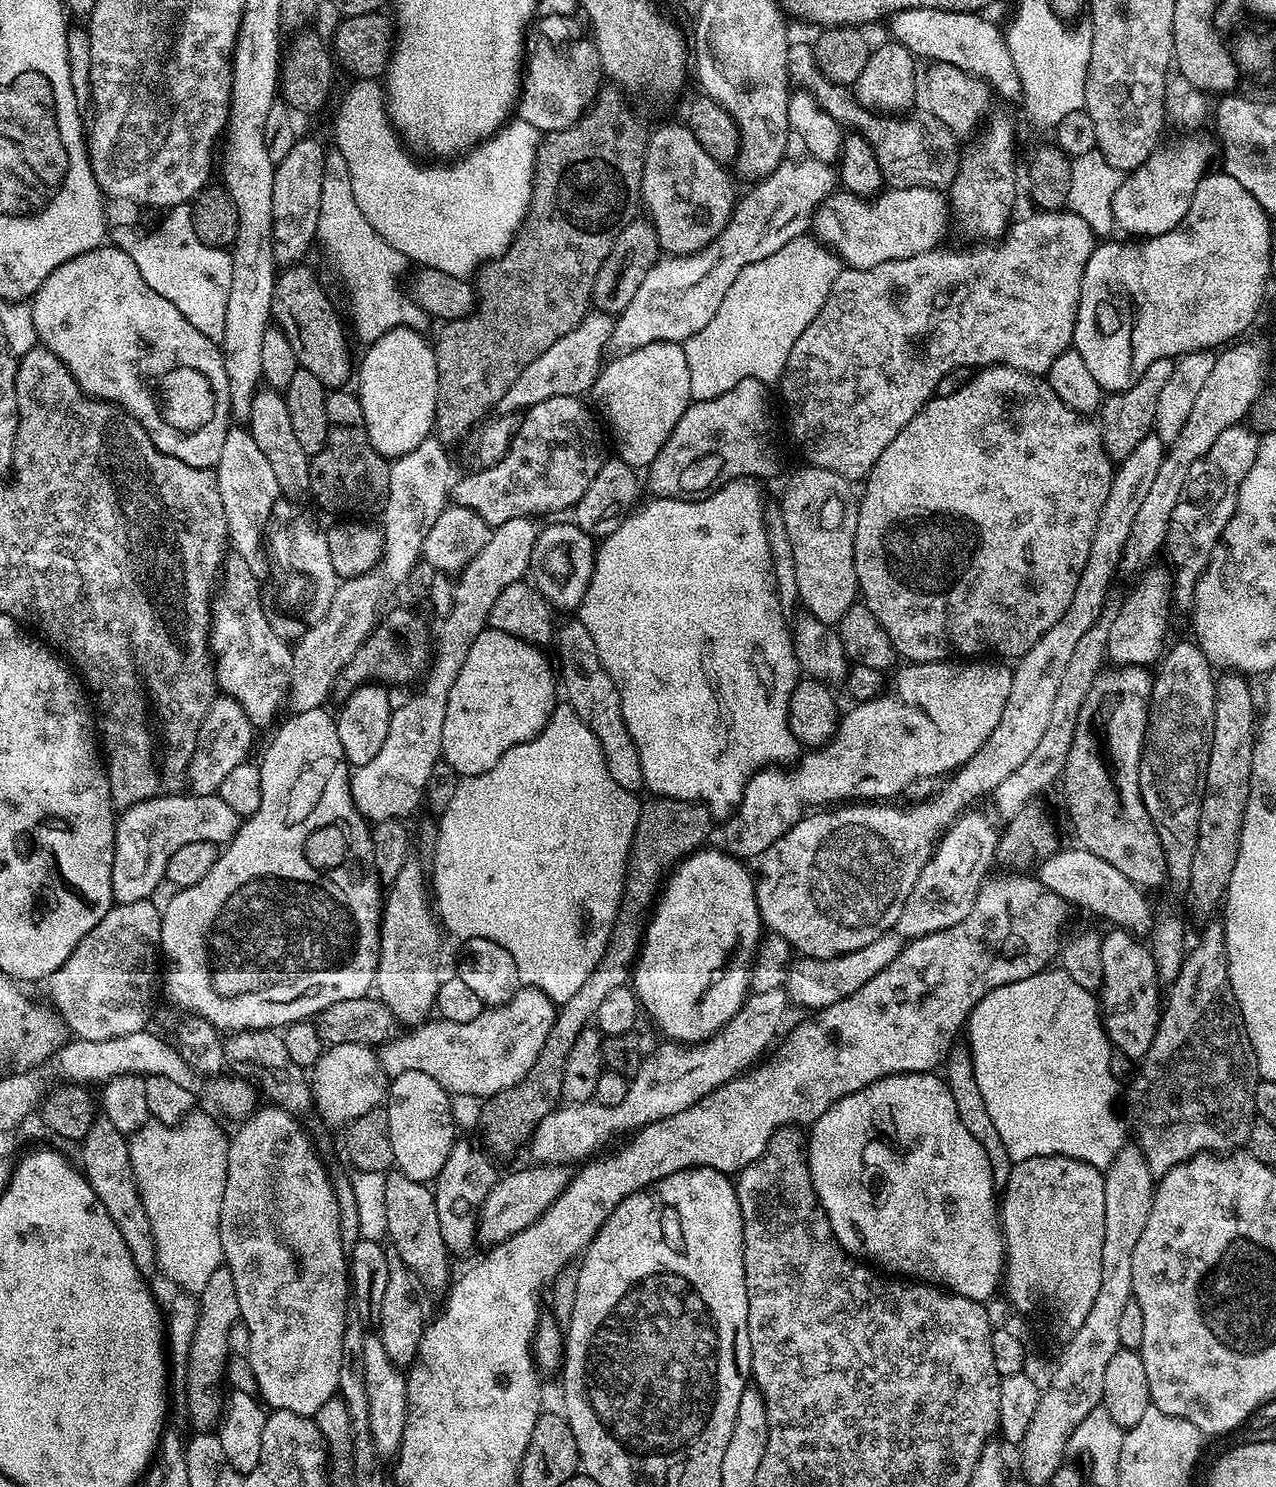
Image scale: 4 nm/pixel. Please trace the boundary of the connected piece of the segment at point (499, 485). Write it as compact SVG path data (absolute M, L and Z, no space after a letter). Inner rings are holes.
M580 396L548 398L538 402L523 413L520 429L514 442L502 458L502 462L481 467L481 472L472 472L450 488L450 500L455 507L466 507L480 515L488 525L510 522L510 518L540 518L543 512L560 512L563 508L575 509L576 503L586 494L586 486L594 482L594 474L602 470L606 459L604 436L592 417L592 412L583 404Z

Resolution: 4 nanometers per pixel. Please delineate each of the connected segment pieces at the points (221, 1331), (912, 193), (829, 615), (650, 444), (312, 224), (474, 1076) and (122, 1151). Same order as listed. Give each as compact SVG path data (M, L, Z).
M227 1266L214 1270L206 1286L198 1293L199 1308L193 1344L189 1350L186 1390L188 1390L188 1420L196 1430L212 1430L222 1419L225 1397L220 1396L220 1382L225 1379L225 1368L230 1357L228 1335L240 1320L238 1290L234 1290L234 1274Z
M888 188L875 199L837 190L820 203L820 208L812 218L811 231L815 239L831 248L847 267L873 268L882 266L882 262L914 258L923 252L933 251L943 241L940 239L948 224L950 228L950 201L939 188Z
M804 466L789 482L784 497L778 500L782 522L786 522L786 534L790 534L790 546L794 549L794 570L798 570L800 604L808 607L805 609L809 615L829 626L839 625L846 610L850 610L850 606L858 600L854 538L860 510L857 497L852 497L852 488L848 479L834 474L834 470Z
M650 342L634 352L626 352L609 359L600 370L596 380L594 395L612 427L612 436L616 439L615 455L631 468L644 470L658 457L662 446L670 438L671 431L682 418L682 414L693 402L690 390L690 366L686 366L686 354L683 347L674 346L670 342Z
M299 137L286 158L275 165L271 194L273 222L273 260L289 266L303 261L312 242L317 239L317 224L321 210L322 174L325 147L314 138Z
M521 986L504 1004L489 1007L482 1014L478 1014L474 1022L459 1024L439 1018L425 1019L411 1030L379 1045L378 1055L384 1073L390 1078L406 1074L406 1070L418 1070L422 1074L430 1074L430 1078L434 1078L434 1082L438 1082L438 1086L445 1088L449 1094L455 1094L457 1097L460 1095L487 1098L526 1078L530 1066L534 1066L534 1056L526 1062L522 1054L526 1050L536 1050L536 1053L542 1050L542 1042L546 1042L546 1034L550 1034L550 1026L554 1026L556 1010L557 1005L553 1004L546 994L542 994L536 988Z
M103 1114L97 1115L90 1130L86 1130L84 1139L79 1141L78 1164L98 1202L106 1206L106 1214L110 1214L114 1226L118 1226L118 1234L122 1234L122 1242L126 1242L126 1250L130 1250L130 1258L134 1259L135 1268L141 1276L148 1278L152 1272L154 1274L157 1271L156 1243L150 1230L150 1218L146 1218L146 1210L142 1206L140 1191L134 1178L128 1142L129 1137L115 1129L110 1118Z

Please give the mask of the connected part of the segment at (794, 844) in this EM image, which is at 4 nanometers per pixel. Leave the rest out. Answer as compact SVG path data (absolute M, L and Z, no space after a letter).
M1160 442L1150 443L1136 445L1128 457L1115 465L1110 494L1106 494L1106 502L1102 502L1094 538L1090 542L1090 555L1086 558L1086 566L1082 568L1082 574L1078 578L1074 599L1066 608L1066 614L1062 614L1062 618L1058 618L1058 622L1054 622L1054 626L1050 626L1050 630L1046 630L1046 634L1042 634L1042 638L1034 642L1031 650L1015 661L1010 698L1006 698L1002 718L998 726L994 726L990 738L986 738L986 742L974 754L974 758L966 761L941 783L945 784L941 786L937 796L932 796L913 808L895 808L892 802L852 802L847 806L833 807L831 810L816 810L805 814L793 828L782 834L782 838L778 838L778 842L774 842L774 846L770 846L770 850L766 850L764 855L759 857L756 901L763 927L768 932L777 932L779 936L786 938L786 942L790 942L801 957L829 960L847 952L856 952L862 946L870 946L874 938L896 927L904 913L906 898L910 898L914 882L918 882L918 878L924 875L924 866L931 861L941 835L948 831L957 816L977 803L975 800L979 796L987 797L1033 753L1046 731L1046 726L1049 725L1054 698L1057 697L1062 674L1073 657L1074 646L1078 638L1086 633L1086 630L1090 630L1092 624L1102 615L1108 586L1118 574L1124 543L1126 538L1130 538L1130 526L1134 526L1138 509L1141 508L1142 501L1145 500L1146 493L1158 474L1158 466L1162 466L1165 445Z

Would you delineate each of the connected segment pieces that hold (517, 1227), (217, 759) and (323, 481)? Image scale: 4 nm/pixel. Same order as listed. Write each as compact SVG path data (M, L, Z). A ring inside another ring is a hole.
M558 1164L531 1167L512 1172L509 1176L501 1175L490 1194L486 1194L478 1217L479 1243L484 1243L484 1246L501 1244L534 1223L555 1202L570 1179L569 1169Z
M223 694L217 695L206 718L202 720L202 727L198 730L198 742L188 763L189 791L198 797L215 795L226 775L249 759L254 731L256 730L252 720L237 700Z
M332 390L326 395L326 446L308 461L308 487L328 512L372 512L390 494L389 457L378 454L366 434L366 418L355 395Z

